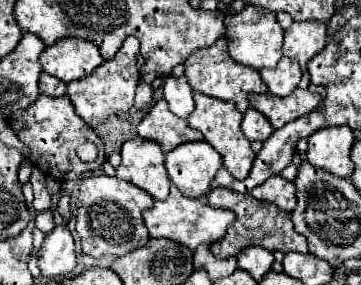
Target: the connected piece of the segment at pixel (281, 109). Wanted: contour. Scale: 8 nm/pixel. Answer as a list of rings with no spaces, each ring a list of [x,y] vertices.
[[[296,89],[286,97],[276,97],[272,93],[266,93],[266,95],[250,93],[248,101],[250,101],[252,109],[260,111],[272,123],[274,129],[280,129],[288,121],[294,121],[294,119],[314,111],[318,107],[318,103],[322,101],[322,97],[308,89],[306,91]]]

